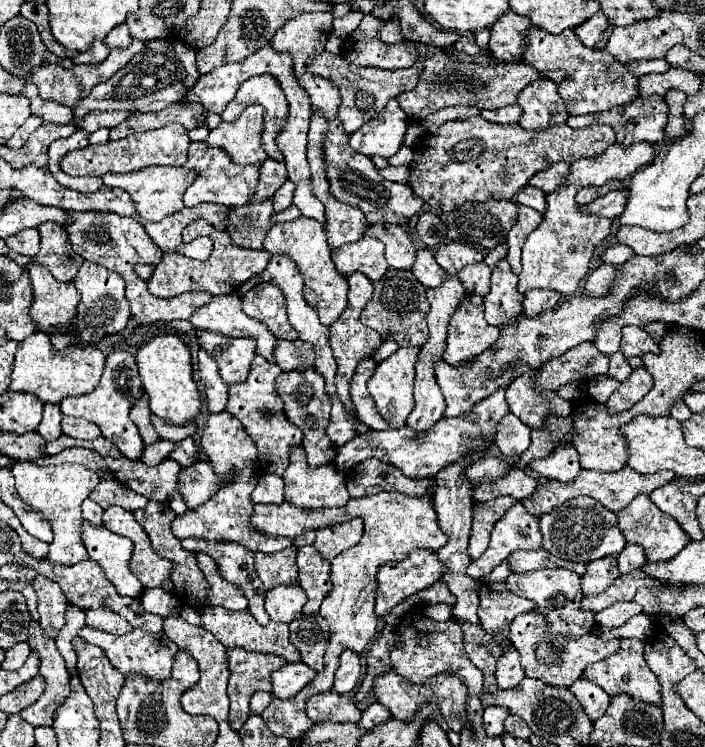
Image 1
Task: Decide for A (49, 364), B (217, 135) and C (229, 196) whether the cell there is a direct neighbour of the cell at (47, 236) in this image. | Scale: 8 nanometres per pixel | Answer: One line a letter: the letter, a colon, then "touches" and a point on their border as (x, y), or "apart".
A: apart
B: apart
C: apart

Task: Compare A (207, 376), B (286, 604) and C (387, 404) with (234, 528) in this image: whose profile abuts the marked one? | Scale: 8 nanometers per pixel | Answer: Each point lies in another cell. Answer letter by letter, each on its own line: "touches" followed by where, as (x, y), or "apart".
A: touches (218, 412)
B: apart
C: apart

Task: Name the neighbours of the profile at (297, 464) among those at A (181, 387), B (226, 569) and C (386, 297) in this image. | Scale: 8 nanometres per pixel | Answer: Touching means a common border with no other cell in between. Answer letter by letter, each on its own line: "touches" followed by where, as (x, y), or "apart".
A: apart
B: apart
C: apart

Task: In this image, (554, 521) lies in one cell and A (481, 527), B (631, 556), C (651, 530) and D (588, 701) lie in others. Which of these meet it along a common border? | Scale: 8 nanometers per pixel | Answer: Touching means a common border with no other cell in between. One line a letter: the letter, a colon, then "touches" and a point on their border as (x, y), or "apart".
A: apart
B: touches (621, 550)
C: touches (620, 529)
D: apart

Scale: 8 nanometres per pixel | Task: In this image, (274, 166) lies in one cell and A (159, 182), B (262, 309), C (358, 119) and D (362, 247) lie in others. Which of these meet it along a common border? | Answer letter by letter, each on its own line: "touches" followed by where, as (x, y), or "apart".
A: apart
B: apart
C: apart
D: apart

